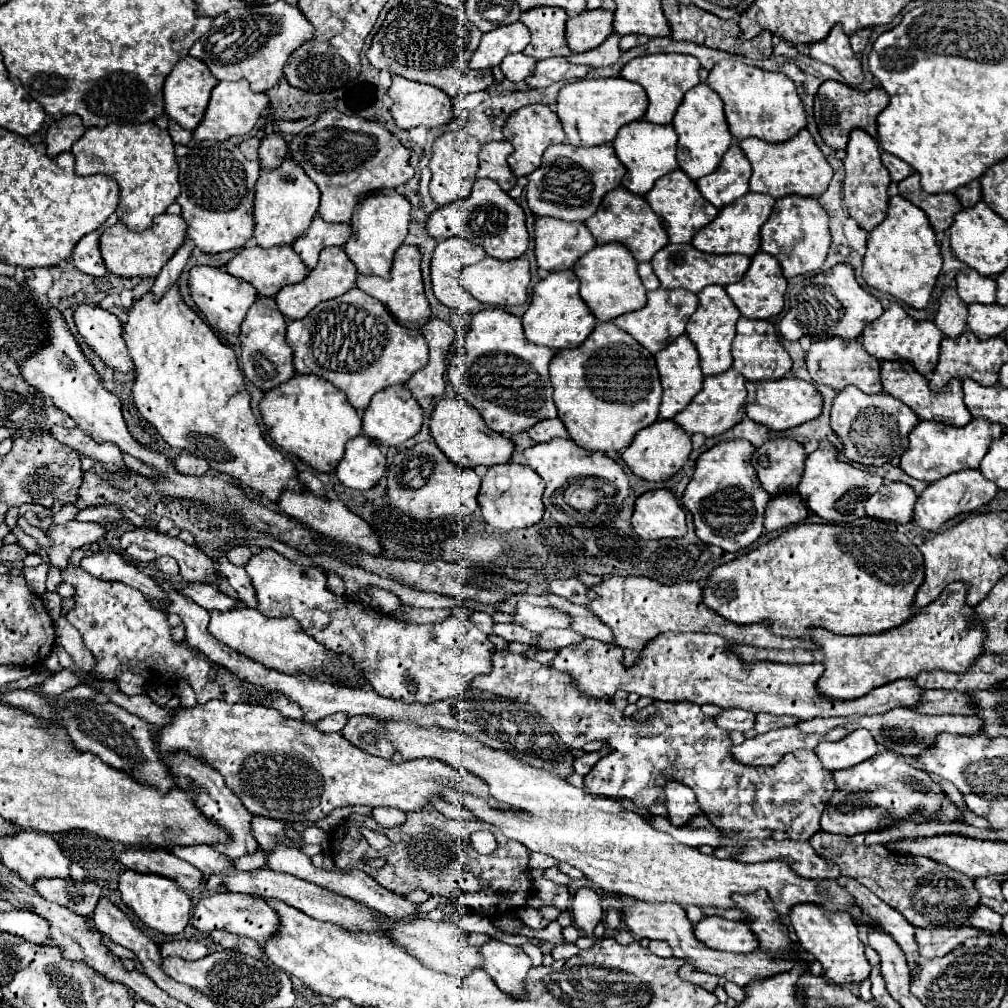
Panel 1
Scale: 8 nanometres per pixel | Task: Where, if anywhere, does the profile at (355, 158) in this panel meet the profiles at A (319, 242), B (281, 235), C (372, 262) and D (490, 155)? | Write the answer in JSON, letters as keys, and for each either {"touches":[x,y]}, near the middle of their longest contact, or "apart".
{"A":{"touches":[329,221]},"B":{"touches":[310,179]},"C":{"touches":[365,195]},"D":"apart"}

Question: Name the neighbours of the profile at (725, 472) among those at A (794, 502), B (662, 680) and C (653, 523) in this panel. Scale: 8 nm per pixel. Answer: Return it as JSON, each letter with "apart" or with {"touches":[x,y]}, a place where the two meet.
{"A":{"touches":[763,515]},"B":"apart","C":{"touches":[683,507]}}

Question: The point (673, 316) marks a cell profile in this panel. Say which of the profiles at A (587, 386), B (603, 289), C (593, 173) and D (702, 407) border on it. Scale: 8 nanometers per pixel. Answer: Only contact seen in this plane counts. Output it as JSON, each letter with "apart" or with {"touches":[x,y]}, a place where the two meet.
{"A":{"touches":[632,337]},"B":{"touches":[635,309]},"C":"apart","D":"apart"}

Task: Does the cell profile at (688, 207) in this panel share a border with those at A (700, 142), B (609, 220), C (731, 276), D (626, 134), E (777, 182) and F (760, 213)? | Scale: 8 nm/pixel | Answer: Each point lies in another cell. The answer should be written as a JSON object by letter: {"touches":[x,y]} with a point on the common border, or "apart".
{"A":{"touches":[686,174]},"B":{"touches":[658,217]},"C":{"touches":[679,243]},"D":{"touches":[659,178]},"E":"apart","F":{"touches":[704,226]}}

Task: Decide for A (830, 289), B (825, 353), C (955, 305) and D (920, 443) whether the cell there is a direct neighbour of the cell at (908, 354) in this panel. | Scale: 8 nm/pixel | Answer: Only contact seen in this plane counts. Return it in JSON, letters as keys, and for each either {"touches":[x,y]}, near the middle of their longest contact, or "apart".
{"A":{"touches":[870,321]},"B":{"touches":[867,351]},"C":{"touches":[938,328]},"D":"apart"}

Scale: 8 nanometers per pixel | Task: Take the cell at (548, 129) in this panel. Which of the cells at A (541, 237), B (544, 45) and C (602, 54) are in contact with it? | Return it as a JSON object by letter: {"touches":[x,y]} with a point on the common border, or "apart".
{"A":"apart","B":"apart","C":"apart"}

